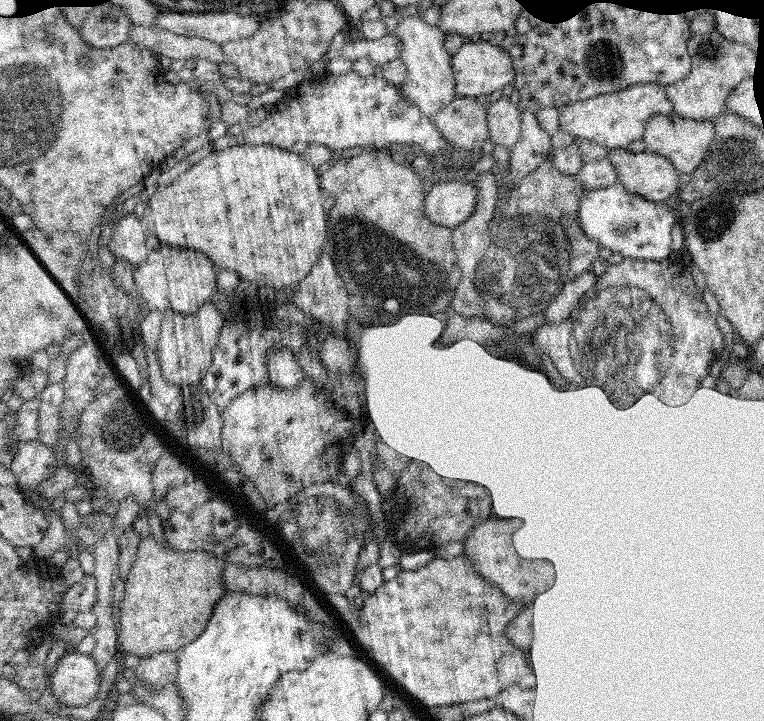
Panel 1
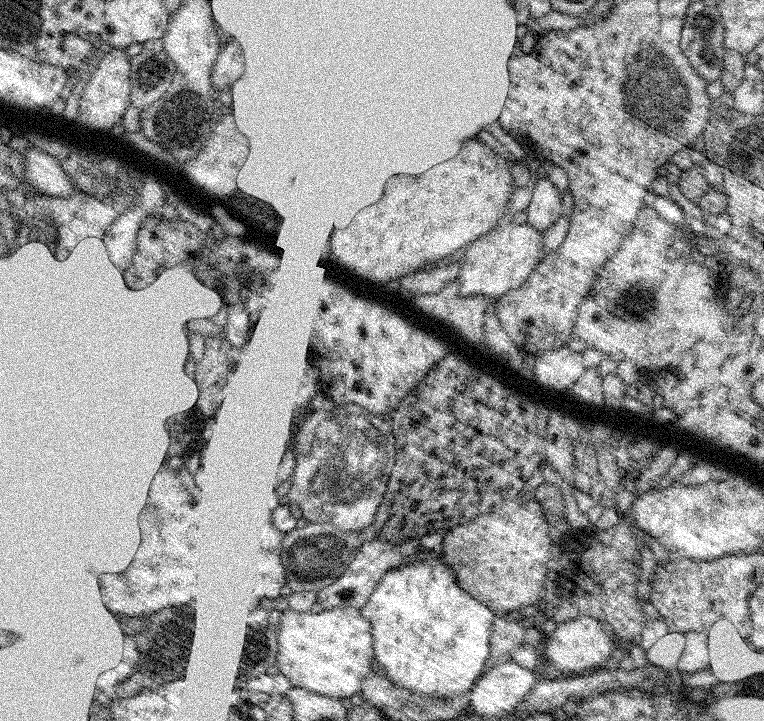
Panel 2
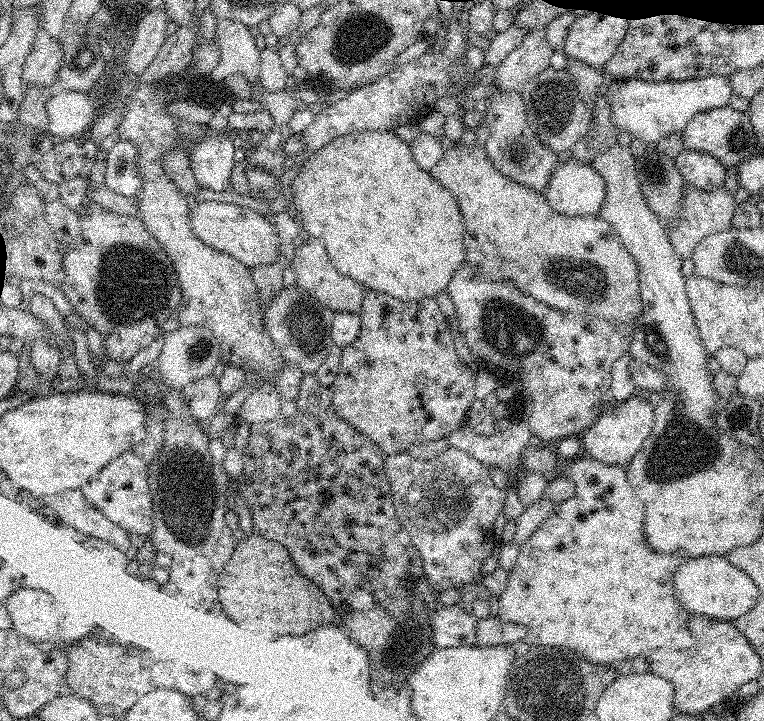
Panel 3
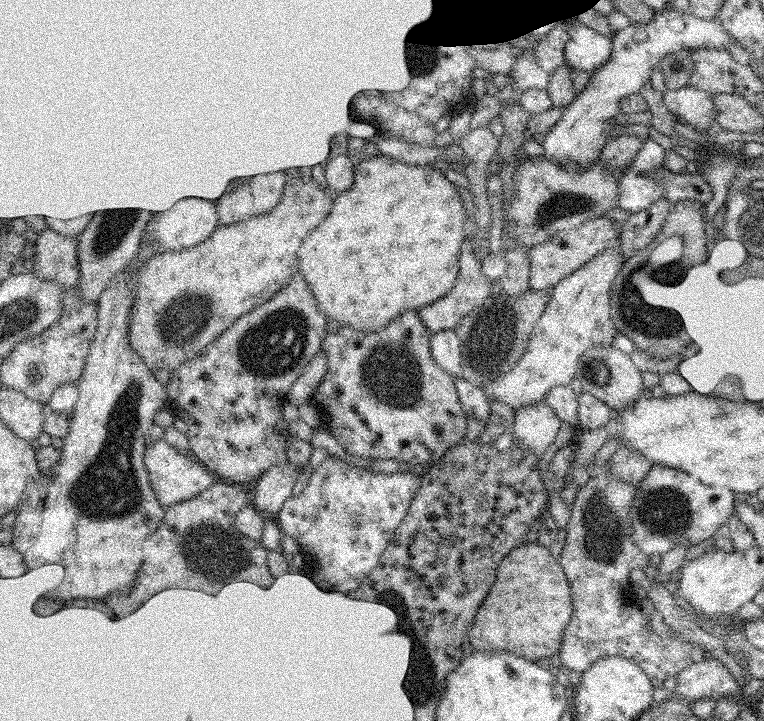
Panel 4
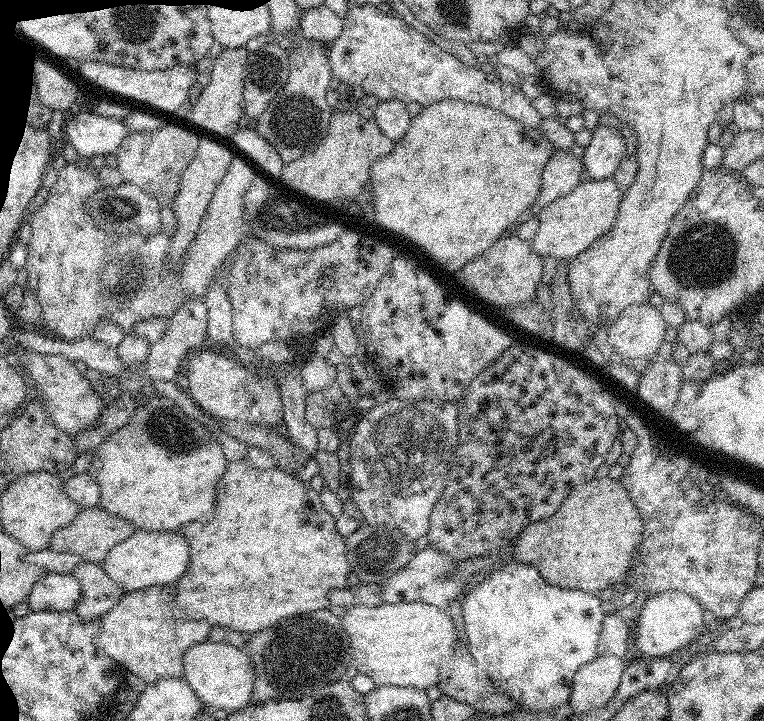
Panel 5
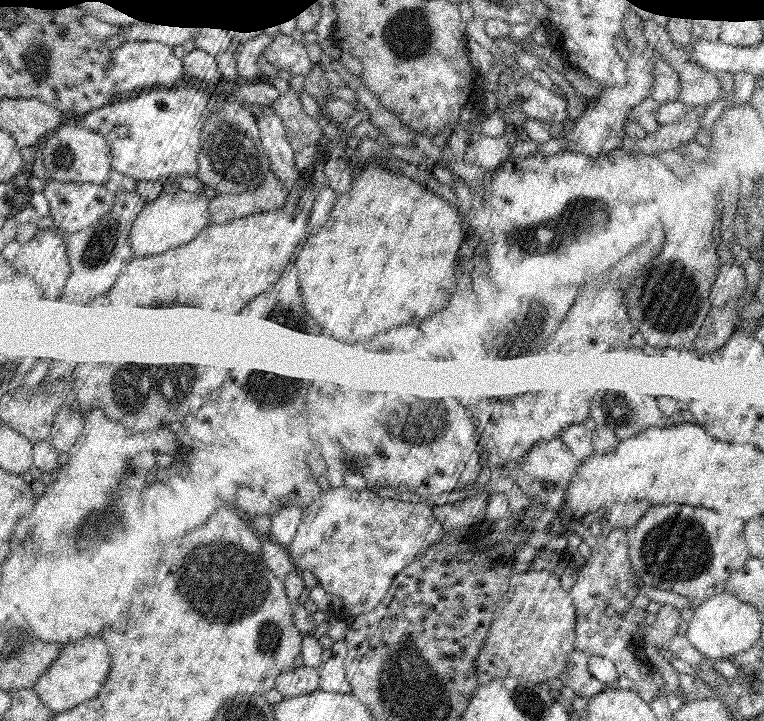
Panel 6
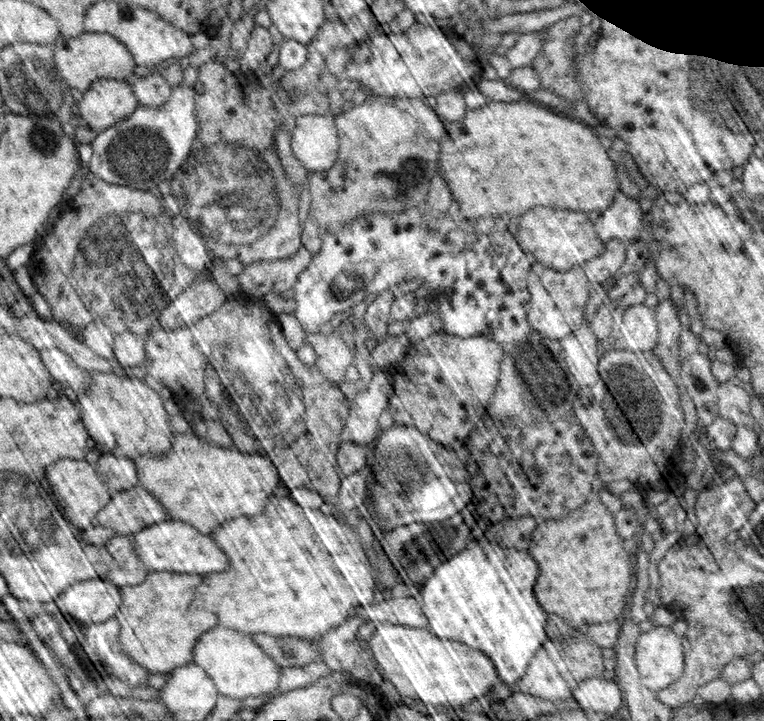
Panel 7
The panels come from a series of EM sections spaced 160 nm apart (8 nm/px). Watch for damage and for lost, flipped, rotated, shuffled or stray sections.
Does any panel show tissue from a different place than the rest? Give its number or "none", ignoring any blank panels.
none

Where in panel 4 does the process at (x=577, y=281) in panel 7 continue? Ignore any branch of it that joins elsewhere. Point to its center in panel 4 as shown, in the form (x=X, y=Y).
(x=472, y=287)

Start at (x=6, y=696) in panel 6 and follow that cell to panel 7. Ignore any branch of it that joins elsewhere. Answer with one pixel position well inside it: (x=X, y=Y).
(x=93, y=602)

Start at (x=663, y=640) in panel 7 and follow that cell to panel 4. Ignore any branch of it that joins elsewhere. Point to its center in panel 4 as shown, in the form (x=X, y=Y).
(x=614, y=694)

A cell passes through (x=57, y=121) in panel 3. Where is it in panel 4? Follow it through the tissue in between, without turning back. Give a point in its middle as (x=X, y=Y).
(x=691, y=107)

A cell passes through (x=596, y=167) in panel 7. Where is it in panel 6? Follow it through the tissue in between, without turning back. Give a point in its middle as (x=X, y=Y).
(x=390, y=254)

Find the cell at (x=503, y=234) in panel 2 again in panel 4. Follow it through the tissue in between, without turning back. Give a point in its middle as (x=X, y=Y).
(x=568, y=251)

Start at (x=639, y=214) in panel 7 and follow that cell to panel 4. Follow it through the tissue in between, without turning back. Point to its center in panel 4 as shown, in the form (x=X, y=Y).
(x=578, y=139)

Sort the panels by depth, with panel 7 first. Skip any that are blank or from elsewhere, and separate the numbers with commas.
7, 1, 2, 5, 3, 4, 6

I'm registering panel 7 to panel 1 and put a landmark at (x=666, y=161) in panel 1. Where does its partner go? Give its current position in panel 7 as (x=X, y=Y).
(x=95, y=86)

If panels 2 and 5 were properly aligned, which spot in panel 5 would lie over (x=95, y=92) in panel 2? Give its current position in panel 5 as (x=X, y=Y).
(x=213, y=86)

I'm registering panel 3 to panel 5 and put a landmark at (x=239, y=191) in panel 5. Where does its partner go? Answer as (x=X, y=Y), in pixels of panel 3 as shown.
(x=596, y=241)

